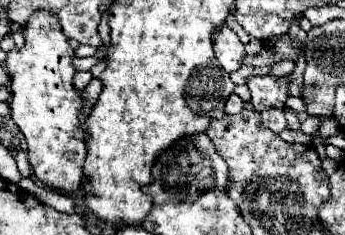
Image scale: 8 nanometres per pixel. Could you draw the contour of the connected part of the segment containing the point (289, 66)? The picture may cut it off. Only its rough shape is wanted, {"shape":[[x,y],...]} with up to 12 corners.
{"shape":[[293,60],[271,66],[271,74],[285,76],[295,68]]}

